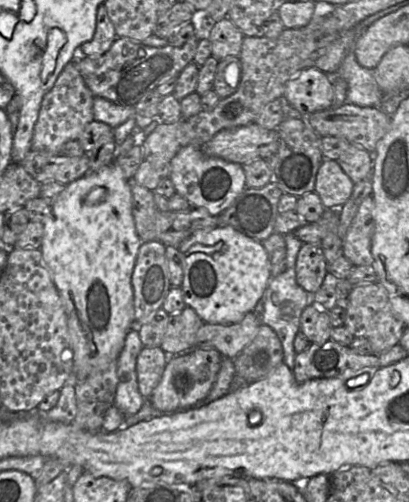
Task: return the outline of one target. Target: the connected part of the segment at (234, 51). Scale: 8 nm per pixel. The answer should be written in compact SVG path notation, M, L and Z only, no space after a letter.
M228 17L208 24L208 39L212 44L212 56L218 61L226 57L239 57L245 36L235 24Z

